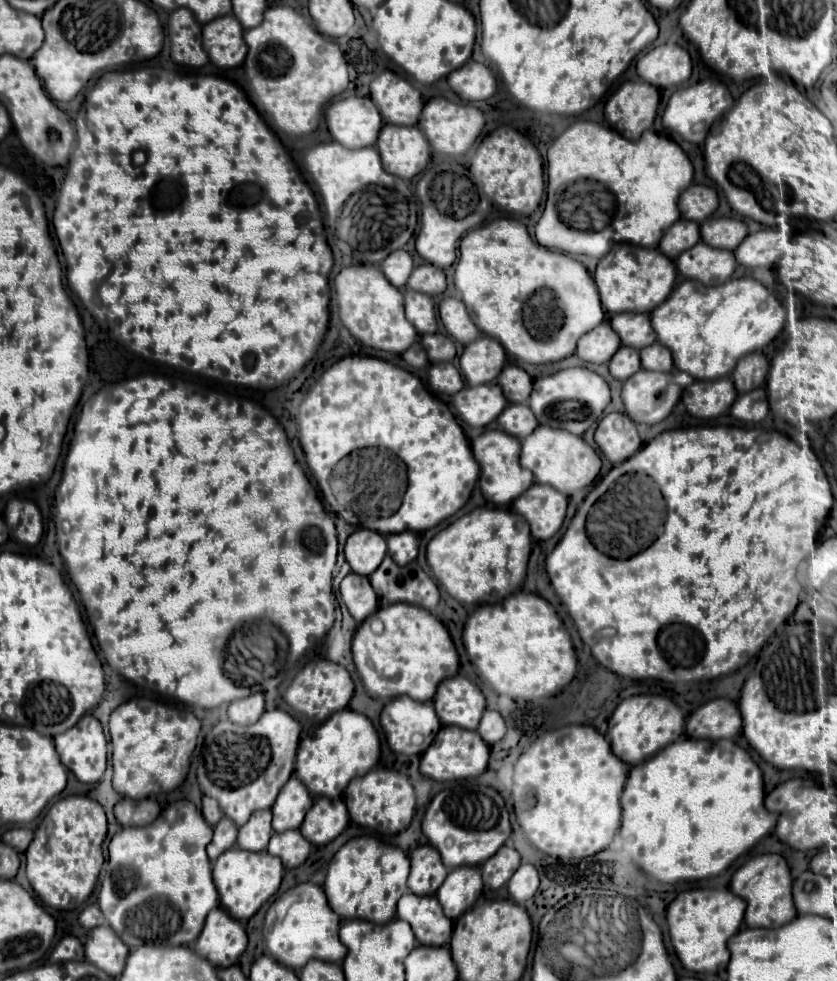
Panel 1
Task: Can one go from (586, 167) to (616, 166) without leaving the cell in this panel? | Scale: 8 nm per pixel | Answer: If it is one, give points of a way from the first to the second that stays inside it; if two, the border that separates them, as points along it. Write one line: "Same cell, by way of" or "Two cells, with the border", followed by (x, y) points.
Same cell, by way of (601, 161)

